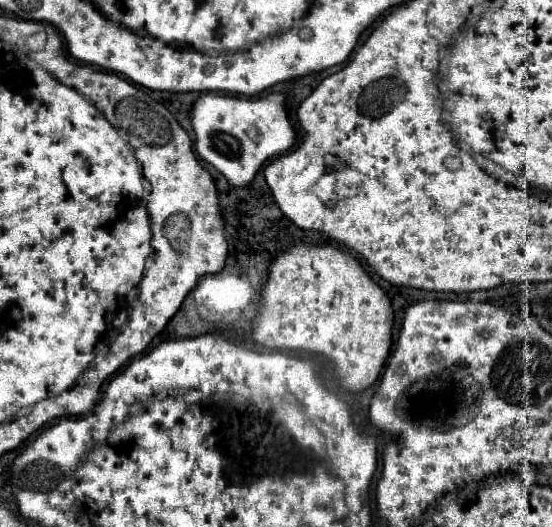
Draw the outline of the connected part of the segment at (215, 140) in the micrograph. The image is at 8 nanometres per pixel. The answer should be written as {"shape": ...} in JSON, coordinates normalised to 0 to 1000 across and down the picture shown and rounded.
{"shape":[[[366,176],[351,192],[344,211],[344,233],[355,252],[351,283],[373,309],[380,309],[391,324],[399,324],[420,355],[449,355],[460,343],[467,321],[486,302],[518,290],[536,268],[536,245],[518,214],[514,192],[518,184],[511,176],[489,176],[467,188],[435,188],[435,184],[413,184],[413,180],[391,180],[391,176]]]}

